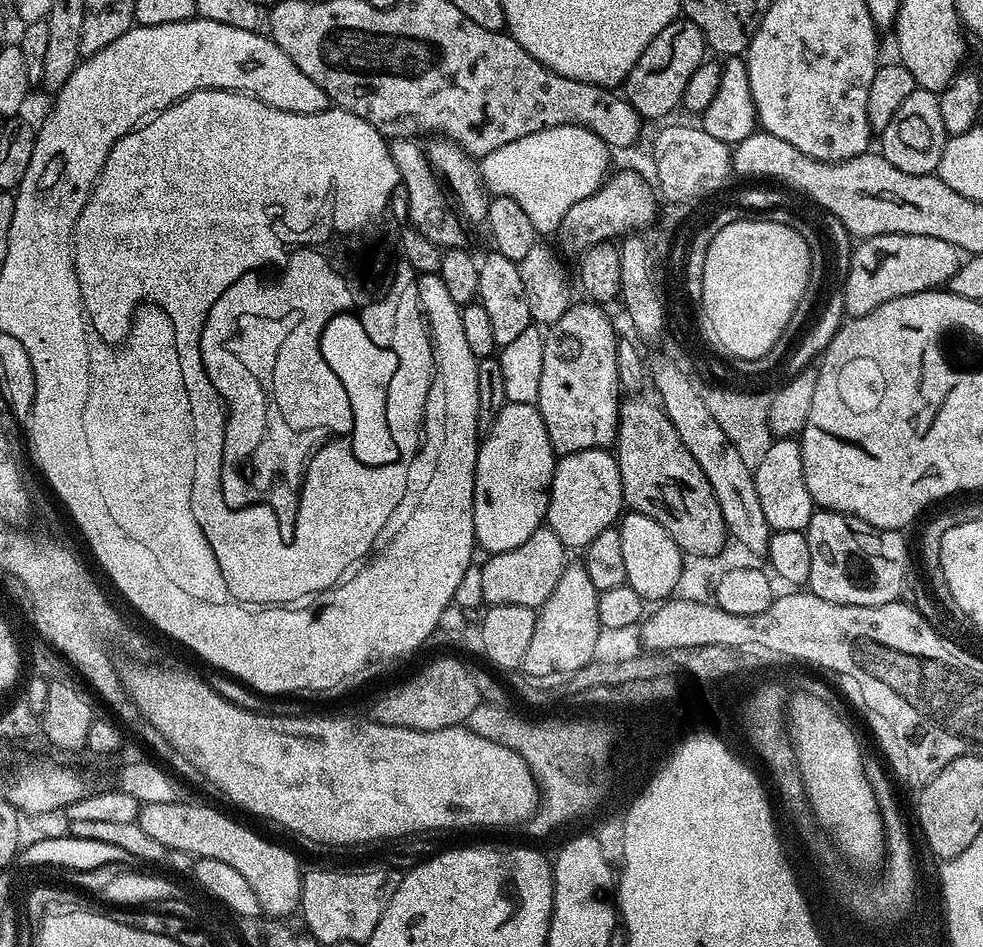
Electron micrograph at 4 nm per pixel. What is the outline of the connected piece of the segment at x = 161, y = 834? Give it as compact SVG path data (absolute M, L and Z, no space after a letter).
M179 799L171 800L163 804L162 802L150 802L141 804L138 823L142 834L146 838L154 838L164 849L176 852L185 852L191 858L214 858L218 862L226 862L246 882L250 882L250 890L254 890L254 898L258 898L261 913L272 918L285 918L291 912L295 913L300 907L300 891L302 890L302 867L296 861L296 856L288 848L283 848L280 844L275 844L272 840L267 840L264 836L259 836L252 828L247 828L244 824L239 824L232 816L227 816L224 812L219 812L216 808L211 808L208 804L180 804Z

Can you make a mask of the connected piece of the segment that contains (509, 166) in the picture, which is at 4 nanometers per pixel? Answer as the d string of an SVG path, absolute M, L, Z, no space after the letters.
M563 124L538 130L536 133L531 132L521 138L518 144L502 146L496 152L483 157L478 167L481 185L492 196L506 196L509 200L518 202L518 206L522 206L522 211L529 216L530 222L534 222L537 233L552 234L560 225L560 217L566 214L570 206L574 206L574 202L582 202L582 198L600 189L610 168L610 149L601 136L594 134L588 128L577 124Z

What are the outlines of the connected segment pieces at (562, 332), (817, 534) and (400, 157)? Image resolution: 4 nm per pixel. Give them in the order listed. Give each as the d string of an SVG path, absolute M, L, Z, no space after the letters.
M595 302L573 303L547 331L544 332L542 350L542 382L538 386L535 405L540 409L546 434L550 434L552 449L557 457L574 454L578 450L615 445L620 421L622 389L618 382L616 342L618 333L612 329L612 320L605 309Z
M816 510L812 513L806 535L810 542L810 578L807 587L818 598L846 606L886 606L901 599L906 588L904 579L908 576L908 544L904 541L903 531L882 530L862 522L862 518Z
M398 136L388 145L390 154L394 158L394 166L398 166L400 183L406 186L409 195L408 220L411 227L416 228L441 249L464 248L466 244L464 242L465 225L454 211L449 193L429 162L427 151L421 145L419 148L416 142L415 139Z

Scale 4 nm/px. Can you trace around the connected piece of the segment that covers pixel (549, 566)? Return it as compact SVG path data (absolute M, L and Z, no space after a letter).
M541 526L522 542L522 546L514 546L514 550L492 554L485 565L482 565L483 603L505 604L506 606L526 606L539 609L541 604L550 598L550 590L558 586L558 578L566 563L566 549L563 542L554 534L554 530Z

